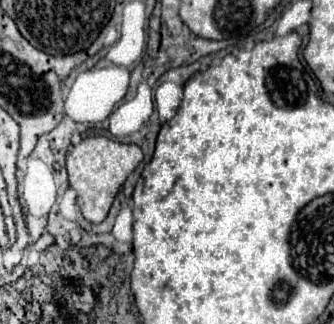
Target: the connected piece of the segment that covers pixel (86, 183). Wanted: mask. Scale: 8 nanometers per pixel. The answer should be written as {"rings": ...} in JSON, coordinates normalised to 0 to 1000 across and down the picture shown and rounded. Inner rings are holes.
{"rings":[[[263,420],[204,469],[204,488],[198,488],[204,562],[228,586],[246,667],[263,685],[299,691],[323,667],[323,648],[329,648],[359,574],[371,568],[383,537],[419,500],[425,500],[419,451],[359,444],[359,438],[341,438],[341,432],[317,426],[317,420]]]}

